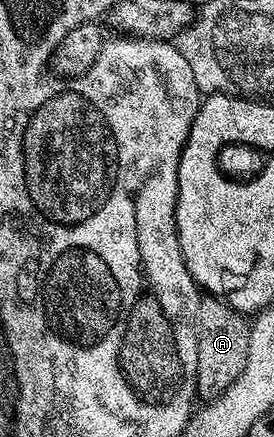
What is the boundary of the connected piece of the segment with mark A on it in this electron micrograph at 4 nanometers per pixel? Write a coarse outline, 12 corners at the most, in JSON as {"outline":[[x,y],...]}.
{"outline":[[201,296],[196,396],[215,401],[242,375],[250,321]]}

